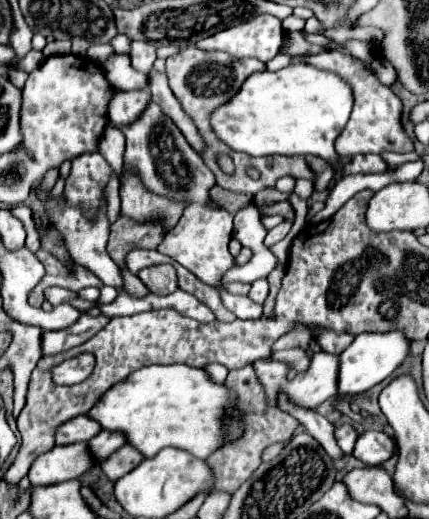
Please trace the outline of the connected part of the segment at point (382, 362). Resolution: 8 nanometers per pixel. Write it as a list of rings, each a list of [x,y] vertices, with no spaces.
[[[402,329],[386,333],[360,333],[340,355],[340,395],[360,395],[390,377],[410,353],[410,339]]]

